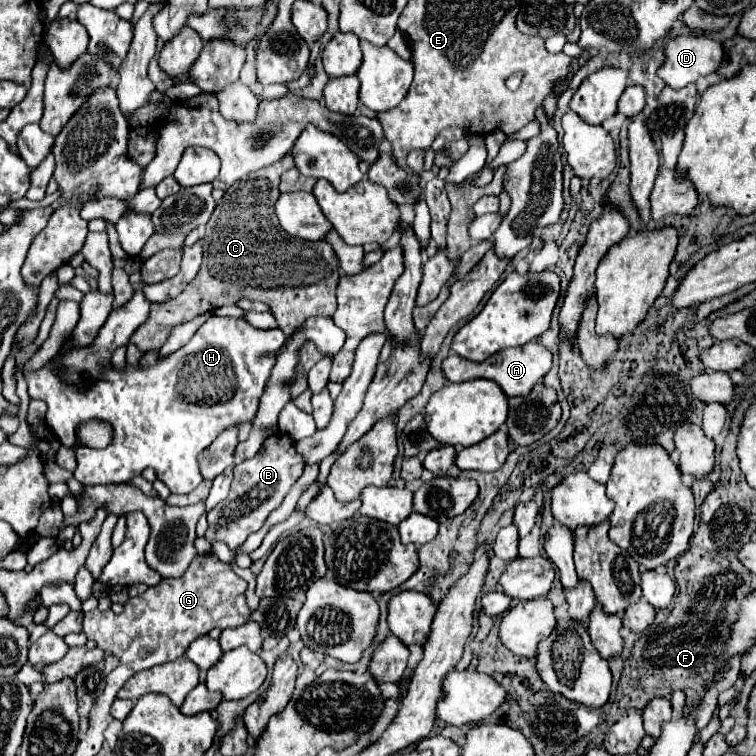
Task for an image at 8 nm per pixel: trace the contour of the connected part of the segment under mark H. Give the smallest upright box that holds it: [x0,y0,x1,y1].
[25,316,285,494]

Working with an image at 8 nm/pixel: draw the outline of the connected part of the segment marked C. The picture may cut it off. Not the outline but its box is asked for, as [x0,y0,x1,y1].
[131,154,339,352]

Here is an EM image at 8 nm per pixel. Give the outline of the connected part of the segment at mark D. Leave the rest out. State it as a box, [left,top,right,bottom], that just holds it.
[657,36,723,90]

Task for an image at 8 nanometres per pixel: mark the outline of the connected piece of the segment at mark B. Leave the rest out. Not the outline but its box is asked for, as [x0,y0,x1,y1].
[205,432,303,550]

